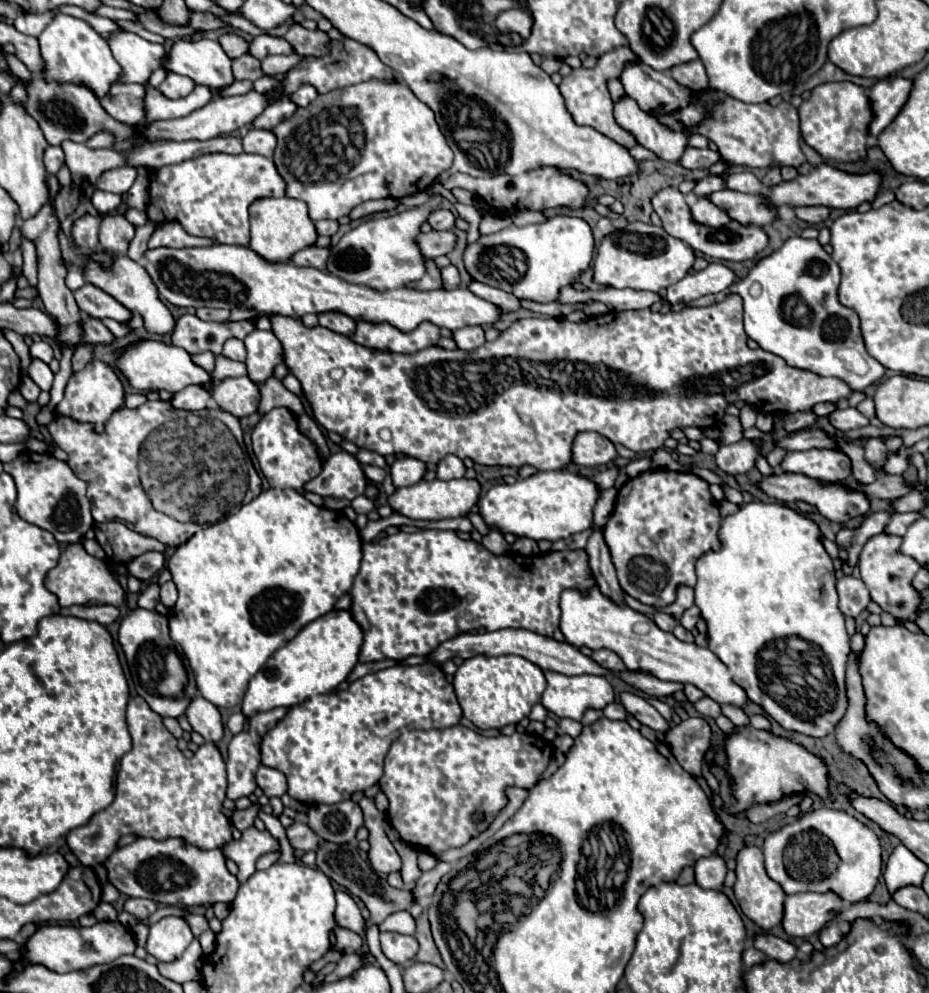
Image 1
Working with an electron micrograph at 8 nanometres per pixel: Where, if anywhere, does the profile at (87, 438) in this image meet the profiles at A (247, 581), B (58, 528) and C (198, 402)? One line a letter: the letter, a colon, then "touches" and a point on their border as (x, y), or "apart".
A: touches (189, 539)
B: touches (85, 489)
C: touches (173, 407)

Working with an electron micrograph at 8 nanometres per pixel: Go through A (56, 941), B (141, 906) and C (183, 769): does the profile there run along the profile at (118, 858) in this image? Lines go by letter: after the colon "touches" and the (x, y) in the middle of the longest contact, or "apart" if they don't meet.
A: apart
B: touches (143, 897)
C: touches (183, 842)

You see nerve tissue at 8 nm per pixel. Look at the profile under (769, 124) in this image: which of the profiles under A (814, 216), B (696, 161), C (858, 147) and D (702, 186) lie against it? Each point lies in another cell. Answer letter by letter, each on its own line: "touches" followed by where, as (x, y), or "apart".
A: apart
B: touches (716, 162)
C: touches (799, 121)
D: touches (712, 175)

